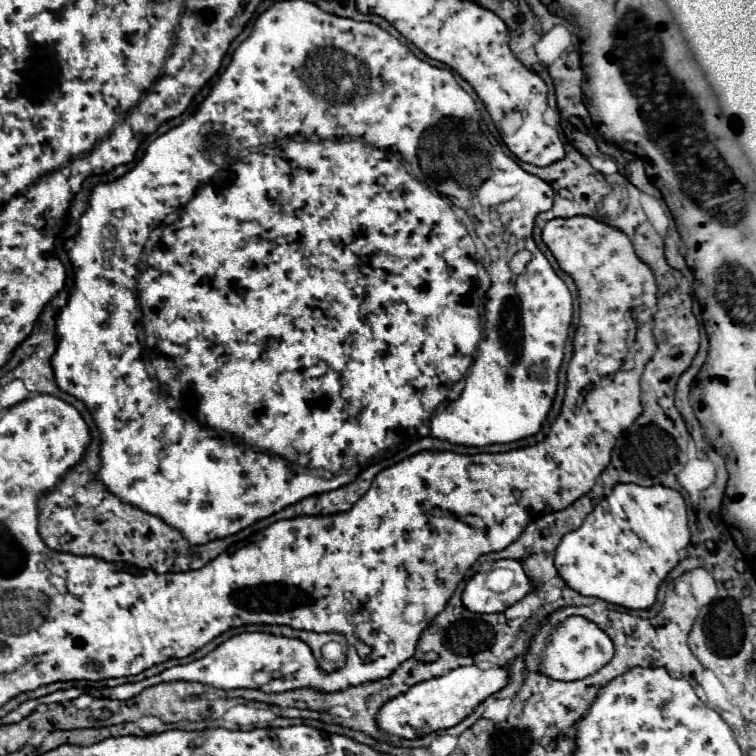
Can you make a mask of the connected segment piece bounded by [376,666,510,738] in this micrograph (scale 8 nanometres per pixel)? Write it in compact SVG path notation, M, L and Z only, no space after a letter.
M464 666L456 668L440 678L432 678L420 684L414 684L406 694L400 694L392 700L388 700L376 720L378 726L394 736L400 738L420 738L436 730L446 730L456 724L460 724L466 716L474 712L476 706L480 706L488 696L496 694L510 682L510 672L504 666L492 666L488 670L480 670L478 666Z

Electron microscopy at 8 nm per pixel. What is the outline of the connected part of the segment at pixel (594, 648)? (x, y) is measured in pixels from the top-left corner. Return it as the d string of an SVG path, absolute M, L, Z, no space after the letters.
M572 616L554 630L542 658L542 674L554 680L566 680L566 682L580 680L584 676L594 674L602 666L606 666L612 660L612 656L614 656L612 640L594 622L580 616Z

